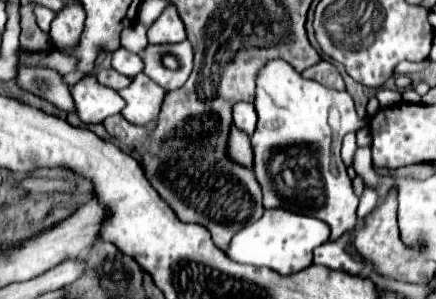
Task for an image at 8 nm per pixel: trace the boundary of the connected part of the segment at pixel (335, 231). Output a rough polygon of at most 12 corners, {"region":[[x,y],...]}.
{"region":[[285,60],[257,78],[265,208],[357,226],[339,156],[367,120]]}

